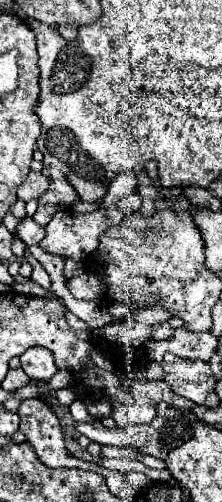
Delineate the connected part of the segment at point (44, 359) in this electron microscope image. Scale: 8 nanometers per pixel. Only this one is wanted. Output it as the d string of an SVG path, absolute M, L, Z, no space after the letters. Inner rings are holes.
M32 348L32 350L26 350L22 356L20 356L20 362L22 362L22 370L28 374L28 378L32 380L50 380L54 374L56 374L56 364L54 364L54 358L52 358L52 352L50 350L44 350L44 348Z

